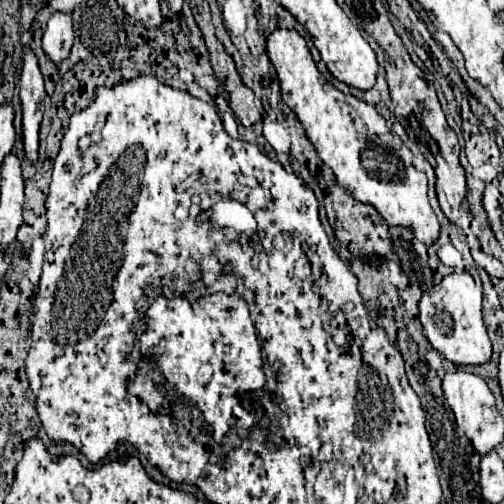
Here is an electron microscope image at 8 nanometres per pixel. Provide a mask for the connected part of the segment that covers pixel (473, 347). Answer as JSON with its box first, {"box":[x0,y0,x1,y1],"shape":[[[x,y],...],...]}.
{"box":[420,271,492,365],"shape":[[[468,271],[446,275],[440,285],[424,291],[420,299],[420,321],[432,347],[454,365],[484,365],[492,357],[492,343],[482,319],[482,289]]]}

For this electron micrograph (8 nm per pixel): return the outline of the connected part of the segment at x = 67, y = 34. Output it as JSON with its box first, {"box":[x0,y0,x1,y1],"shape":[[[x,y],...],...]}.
{"box":[42,13,74,63],"shape":[[[54,13],[48,21],[48,27],[42,37],[42,49],[52,63],[60,63],[70,55],[74,43],[72,17],[66,13]]]}

